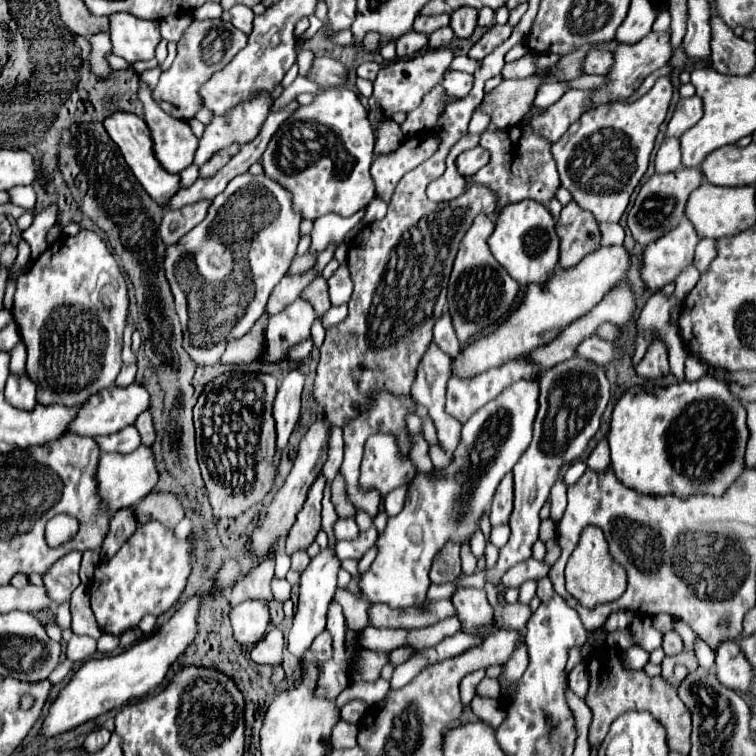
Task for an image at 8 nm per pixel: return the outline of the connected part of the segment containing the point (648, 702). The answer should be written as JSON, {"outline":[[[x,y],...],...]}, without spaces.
{"outline":[[[600,648],[594,650],[588,656],[586,662],[586,672],[588,672],[588,694],[586,694],[586,702],[594,712],[592,724],[590,724],[590,746],[598,748],[610,728],[610,724],[626,712],[632,710],[646,710],[654,716],[654,720],[658,720],[664,730],[666,730],[666,740],[668,740],[668,748],[672,752],[680,752],[680,754],[688,754],[690,752],[690,732],[692,732],[692,720],[690,720],[690,710],[686,708],[686,704],[680,700],[678,696],[678,686],[670,684],[668,680],[658,678],[650,678],[646,676],[644,670],[628,670],[622,666],[622,658],[620,658],[620,650],[616,648]]]}

